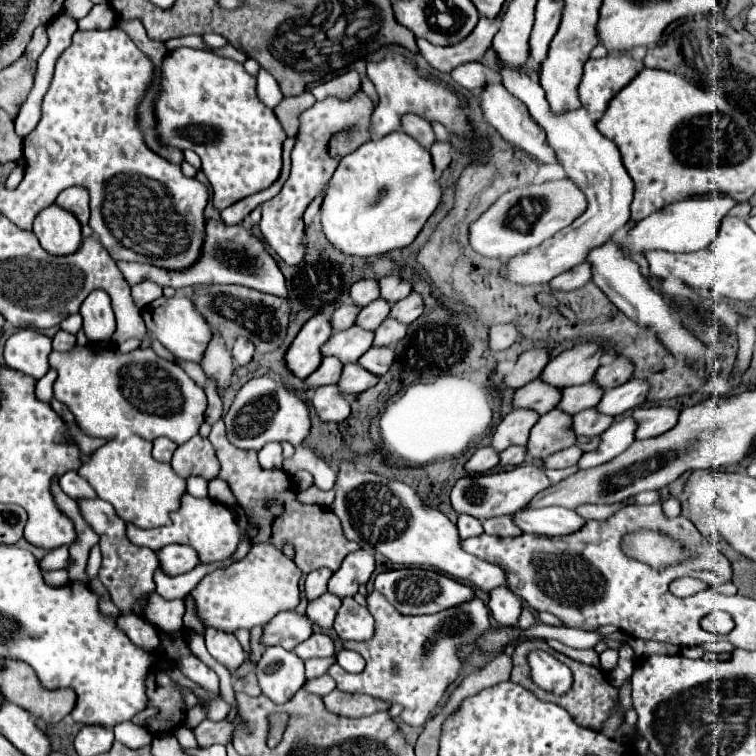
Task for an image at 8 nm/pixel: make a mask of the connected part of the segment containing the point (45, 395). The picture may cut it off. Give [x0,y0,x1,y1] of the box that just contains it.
[36,369,56,403]

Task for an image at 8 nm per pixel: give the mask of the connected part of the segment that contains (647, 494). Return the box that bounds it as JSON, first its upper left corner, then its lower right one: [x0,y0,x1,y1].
[634,491,662,505]

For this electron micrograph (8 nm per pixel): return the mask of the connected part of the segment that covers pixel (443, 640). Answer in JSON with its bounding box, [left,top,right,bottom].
[328,589,490,727]

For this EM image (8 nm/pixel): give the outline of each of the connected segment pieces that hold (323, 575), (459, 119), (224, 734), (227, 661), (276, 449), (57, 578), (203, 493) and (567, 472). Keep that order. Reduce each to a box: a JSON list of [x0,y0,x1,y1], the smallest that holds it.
[[304,567,332,599],[368,55,472,139],[194,717,240,745],[206,629,246,671],[258,443,282,469],[44,571,68,587],[188,477,208,497],[546,465,578,483]]

